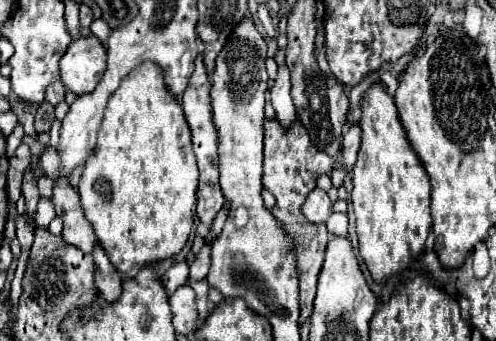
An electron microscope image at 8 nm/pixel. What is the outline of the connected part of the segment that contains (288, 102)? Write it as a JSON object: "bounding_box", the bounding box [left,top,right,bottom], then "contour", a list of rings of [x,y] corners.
{"bounding_box":[271,64,297,130],"contour":[[[279,64],[279,70],[277,70],[277,78],[275,78],[275,86],[271,88],[271,104],[275,108],[275,114],[277,114],[277,120],[279,124],[287,130],[295,120],[297,120],[297,110],[295,110],[295,104],[293,104],[293,98],[289,94],[289,88],[291,88],[291,82],[289,82],[289,70],[285,64]]]}

